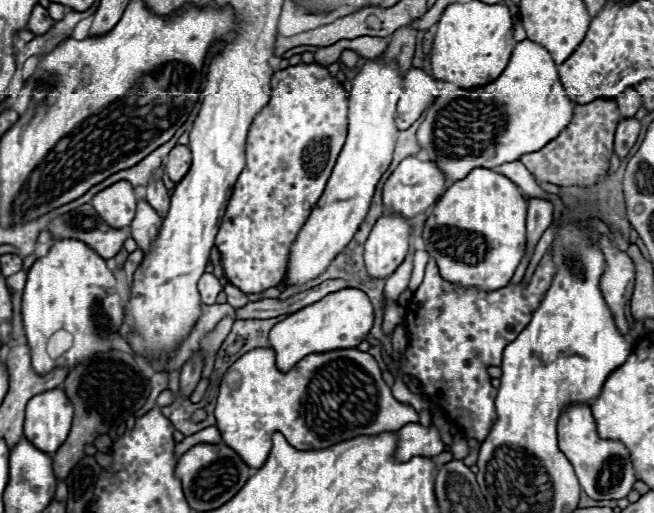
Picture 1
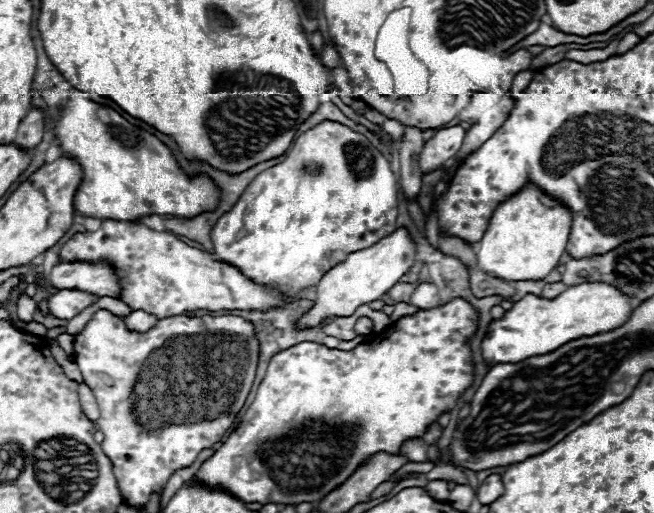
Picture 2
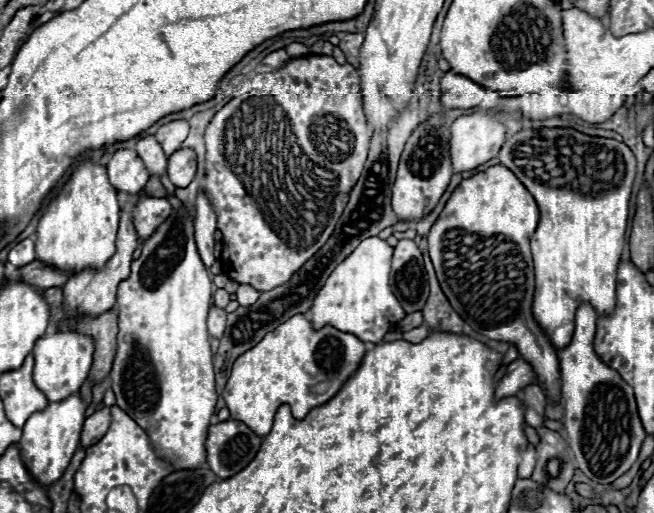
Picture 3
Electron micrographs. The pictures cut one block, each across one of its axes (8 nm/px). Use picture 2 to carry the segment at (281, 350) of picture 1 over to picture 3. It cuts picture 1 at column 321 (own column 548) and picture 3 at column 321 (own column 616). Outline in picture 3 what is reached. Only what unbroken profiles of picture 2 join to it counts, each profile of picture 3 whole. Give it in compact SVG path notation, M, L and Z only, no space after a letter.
M378 236L360 242L360 246L330 274L328 282L314 298L310 308L312 326L318 330L320 326L332 324L336 330L356 334L362 342L378 344L384 334L406 316L404 308L396 302L396 296L390 290L392 250L394 248Z

